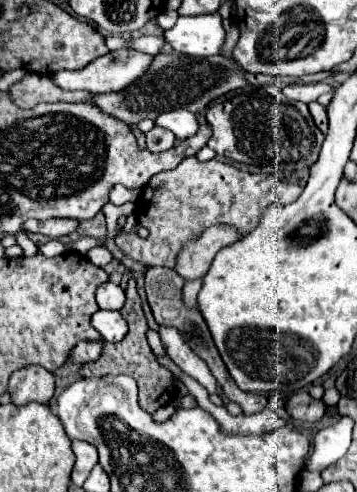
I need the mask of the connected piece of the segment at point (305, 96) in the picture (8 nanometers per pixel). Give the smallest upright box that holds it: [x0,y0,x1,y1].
[283,82,333,102]

